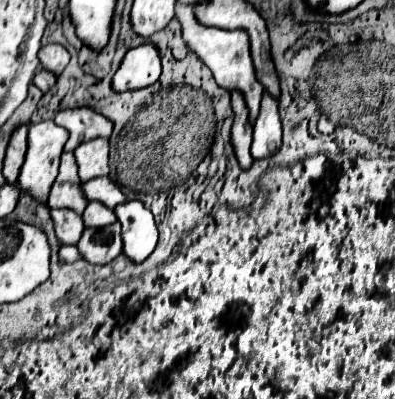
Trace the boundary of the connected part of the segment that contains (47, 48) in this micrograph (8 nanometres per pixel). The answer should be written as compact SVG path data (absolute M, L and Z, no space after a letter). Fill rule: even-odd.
M43 45L39 49L39 61L43 69L59 75L69 63L69 53L63 45Z

